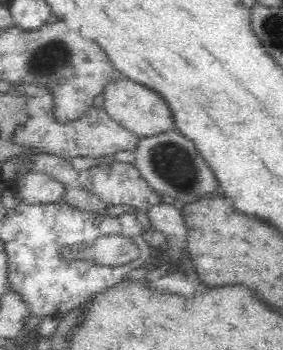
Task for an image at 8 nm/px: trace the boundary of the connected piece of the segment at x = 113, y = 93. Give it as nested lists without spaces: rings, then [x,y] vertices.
[[[119,79],[111,85],[107,85],[105,87],[105,109],[111,115],[111,119],[119,121],[125,129],[129,129],[129,133],[135,133],[141,139],[157,137],[157,135],[167,133],[167,131],[177,127],[175,115],[171,111],[171,105],[167,103],[167,99],[163,99],[161,93],[157,93],[157,91],[149,89],[147,85],[141,85],[137,81]]]

